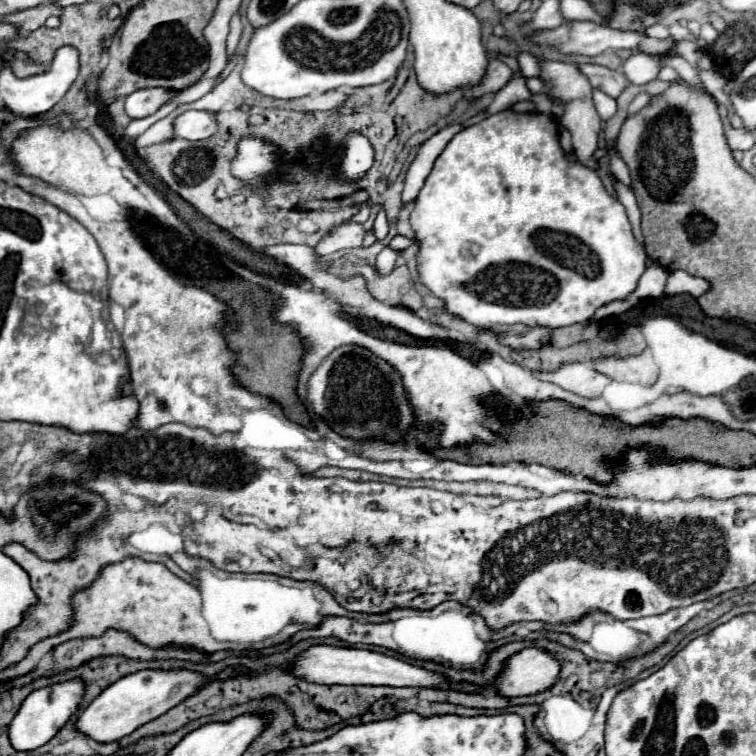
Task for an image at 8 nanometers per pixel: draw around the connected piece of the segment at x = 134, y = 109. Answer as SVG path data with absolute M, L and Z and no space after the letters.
M159 88L137 90L127 96L125 112L131 120L151 116L163 102L167 102L167 98L171 98L171 94L173 94L173 90L159 90Z

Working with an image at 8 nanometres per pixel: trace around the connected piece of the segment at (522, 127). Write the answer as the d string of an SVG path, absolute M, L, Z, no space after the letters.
M507 108L455 134L441 152L441 156L437 158L425 186L415 198L415 208L409 216L409 224L415 232L415 242L419 246L417 272L421 284L427 286L431 294L443 300L449 314L459 316L477 328L493 328L503 324L527 324L527 326L541 324L561 328L581 324L591 320L599 306L609 304L613 300L621 300L627 294L631 294L637 288L641 274L645 272L645 250L631 232L631 224L623 204L605 190L595 170L583 166L573 152L565 152L561 148L557 120L541 112L515 112L513 108Z

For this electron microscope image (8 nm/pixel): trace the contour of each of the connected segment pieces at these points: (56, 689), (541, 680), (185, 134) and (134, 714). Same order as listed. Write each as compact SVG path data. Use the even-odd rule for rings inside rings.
M71 680L71 682L59 682L59 684L51 684L47 688L31 692L23 700L17 716L13 718L13 722L9 726L11 746L19 752L27 752L27 750L35 750L35 748L47 744L59 732L59 728L71 718L71 714L77 712L77 706L83 698L83 690L85 690L85 686L81 680Z
M527 648L511 656L505 672L497 678L493 688L501 696L527 696L551 688L557 682L559 662L541 650Z
M189 110L175 118L173 122L173 138L185 138L185 140L203 140L213 136L217 130L217 124L213 120L211 112L197 112Z
M141 670L135 674L129 674L115 684L111 684L105 692L101 692L77 718L75 728L89 736L95 742L107 744L117 742L123 736L131 734L139 726L143 726L149 720L155 720L157 716L165 714L171 706L177 706L187 698L187 694L193 694L203 684L203 678L189 670Z

